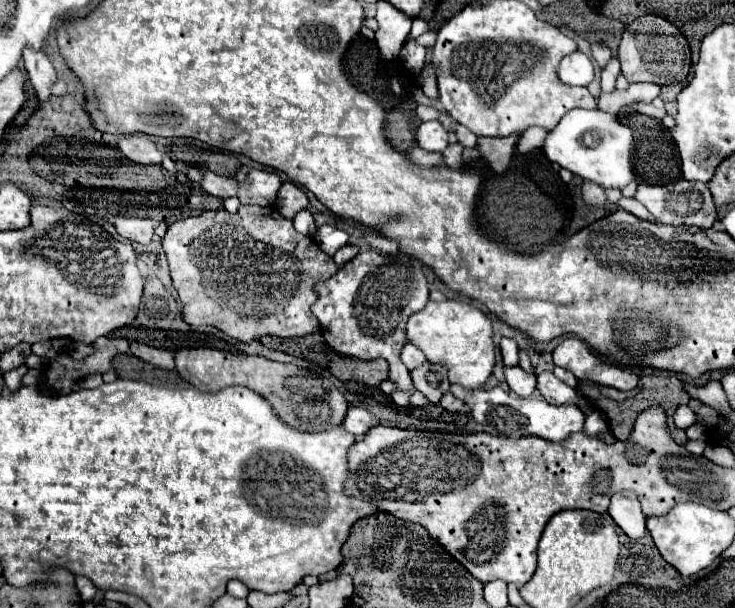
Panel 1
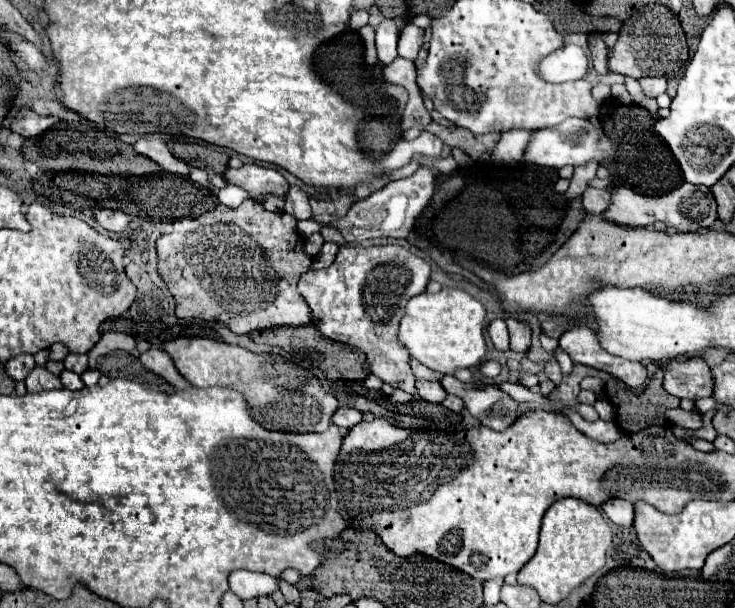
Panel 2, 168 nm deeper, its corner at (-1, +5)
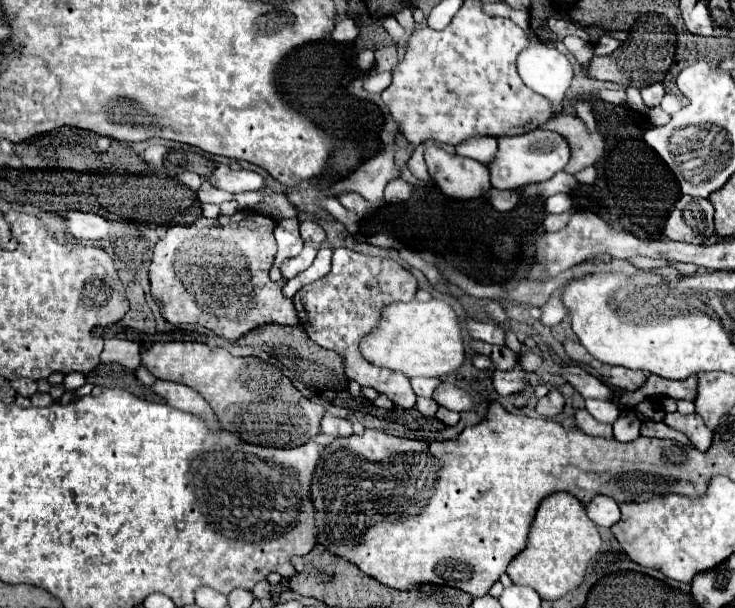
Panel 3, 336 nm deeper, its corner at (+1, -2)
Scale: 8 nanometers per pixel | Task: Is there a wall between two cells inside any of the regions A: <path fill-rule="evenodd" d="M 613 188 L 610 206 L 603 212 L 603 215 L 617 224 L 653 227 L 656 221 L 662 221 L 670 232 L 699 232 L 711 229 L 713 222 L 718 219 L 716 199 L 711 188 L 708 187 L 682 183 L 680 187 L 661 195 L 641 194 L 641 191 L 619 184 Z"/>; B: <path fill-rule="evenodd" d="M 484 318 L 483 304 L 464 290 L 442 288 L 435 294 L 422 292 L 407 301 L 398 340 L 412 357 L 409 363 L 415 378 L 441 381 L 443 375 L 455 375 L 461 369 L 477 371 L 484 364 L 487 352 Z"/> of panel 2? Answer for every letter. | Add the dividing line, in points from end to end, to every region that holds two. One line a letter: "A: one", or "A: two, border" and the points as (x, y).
A: one
B: two, border (412, 358), (417, 359), (434, 372), (439, 372), (442, 375)

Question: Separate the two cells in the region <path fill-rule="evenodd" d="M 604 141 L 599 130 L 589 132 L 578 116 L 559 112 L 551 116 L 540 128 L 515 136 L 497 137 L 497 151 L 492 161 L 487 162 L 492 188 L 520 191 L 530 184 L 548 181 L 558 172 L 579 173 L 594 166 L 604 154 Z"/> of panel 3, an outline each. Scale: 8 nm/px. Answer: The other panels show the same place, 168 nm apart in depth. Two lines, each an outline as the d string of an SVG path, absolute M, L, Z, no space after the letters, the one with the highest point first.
M559 112L551 116L540 129L553 131L568 143L571 157L563 172L579 173L586 167L594 166L604 154L604 141L599 130L589 132L578 116L568 116Z
M540 128L515 136L497 137L497 151L492 161L487 162L492 188L520 191L530 184L548 181L558 172L563 172L571 152L562 136Z

